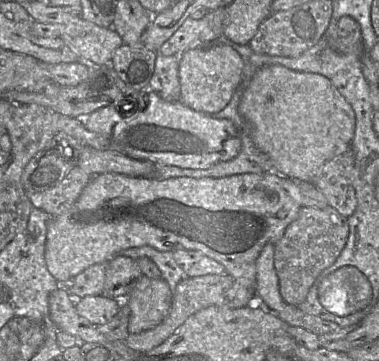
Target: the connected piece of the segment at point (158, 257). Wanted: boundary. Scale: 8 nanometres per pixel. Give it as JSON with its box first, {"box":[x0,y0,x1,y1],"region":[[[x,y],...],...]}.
{"box":[118,246,188,295],"region":[[[142,246],[123,250],[118,255],[134,260],[151,259],[161,271],[162,278],[167,281],[173,295],[178,283],[188,277],[175,261],[174,254],[171,251],[159,251],[150,246]]]}

